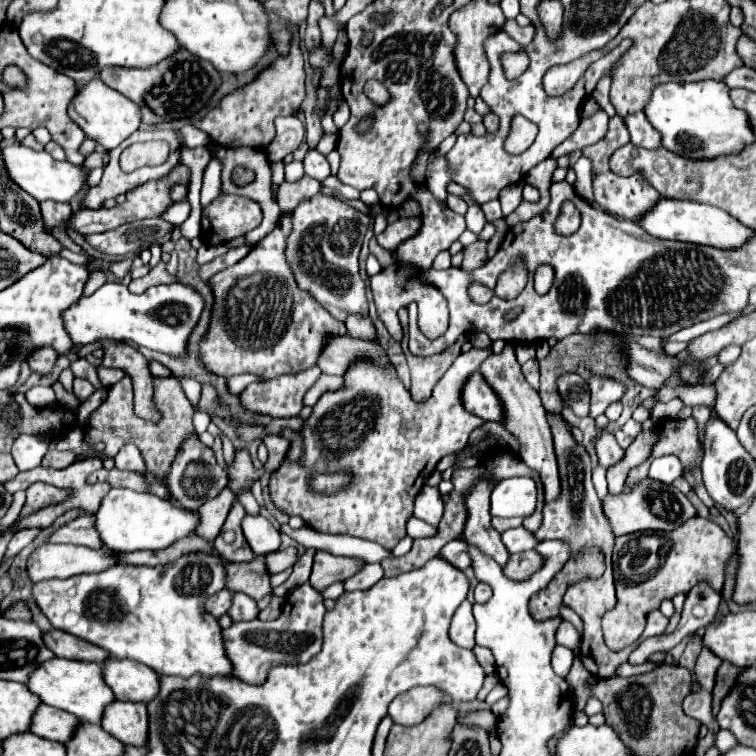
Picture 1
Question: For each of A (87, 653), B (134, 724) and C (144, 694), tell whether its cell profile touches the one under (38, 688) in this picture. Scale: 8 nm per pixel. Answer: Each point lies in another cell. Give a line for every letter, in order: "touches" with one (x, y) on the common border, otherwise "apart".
A: touches (79, 660)
B: touches (106, 709)
C: touches (107, 683)

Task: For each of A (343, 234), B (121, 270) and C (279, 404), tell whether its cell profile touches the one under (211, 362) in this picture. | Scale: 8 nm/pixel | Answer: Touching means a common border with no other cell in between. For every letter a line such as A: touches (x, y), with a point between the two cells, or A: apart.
A: touches (297, 282)
B: apart
C: touches (291, 374)

